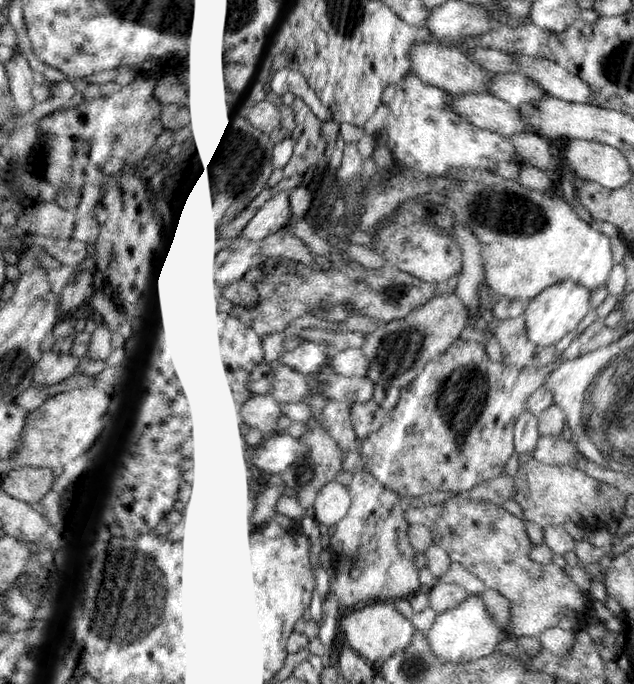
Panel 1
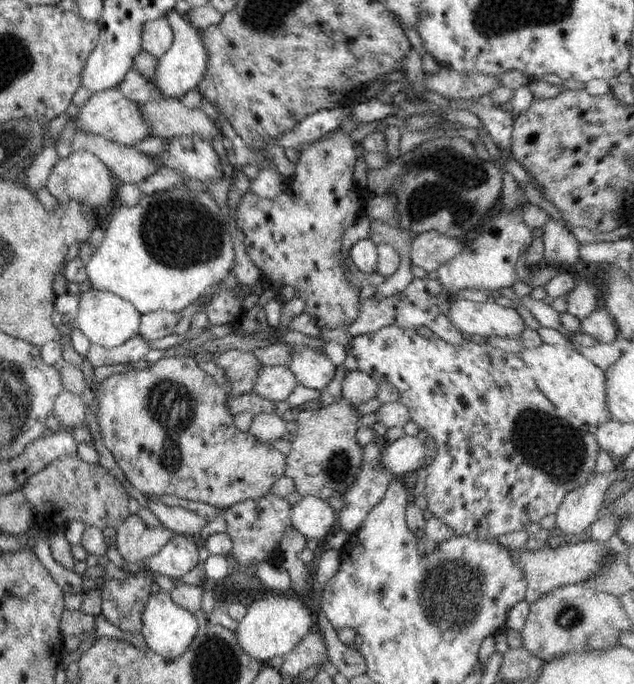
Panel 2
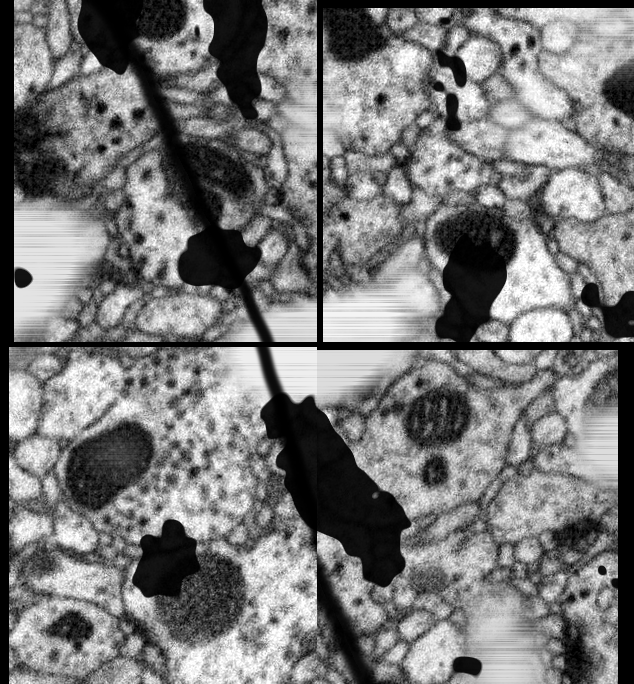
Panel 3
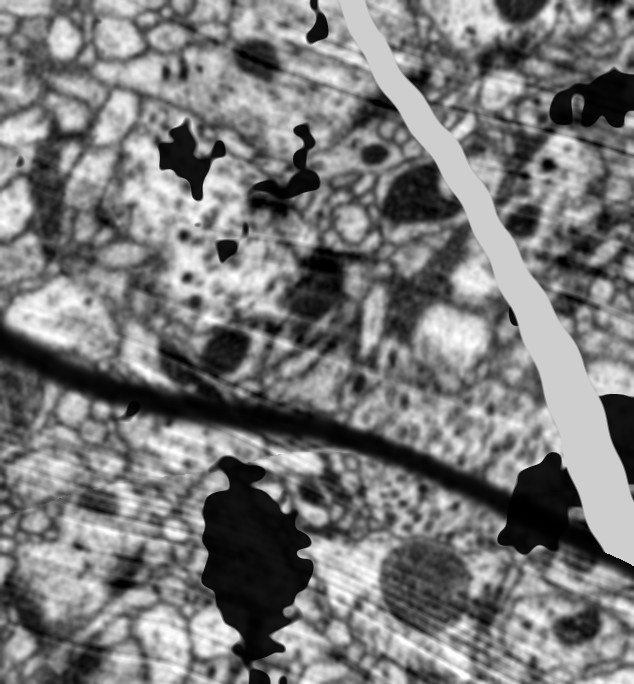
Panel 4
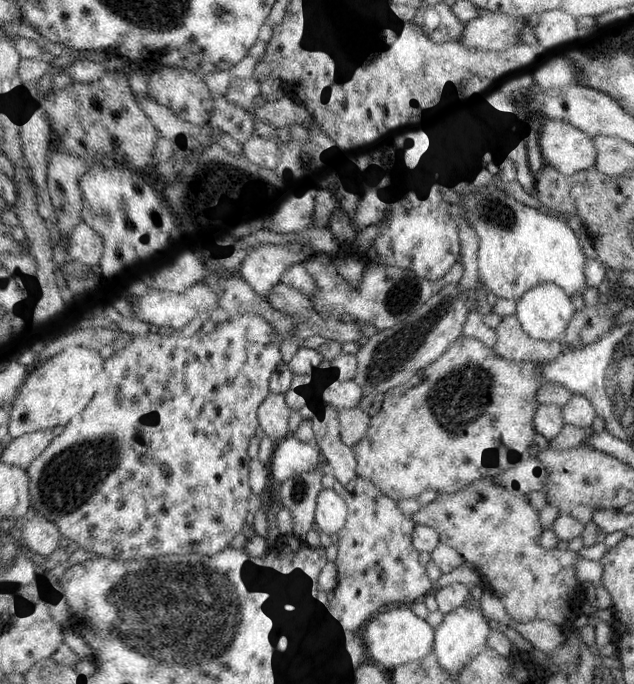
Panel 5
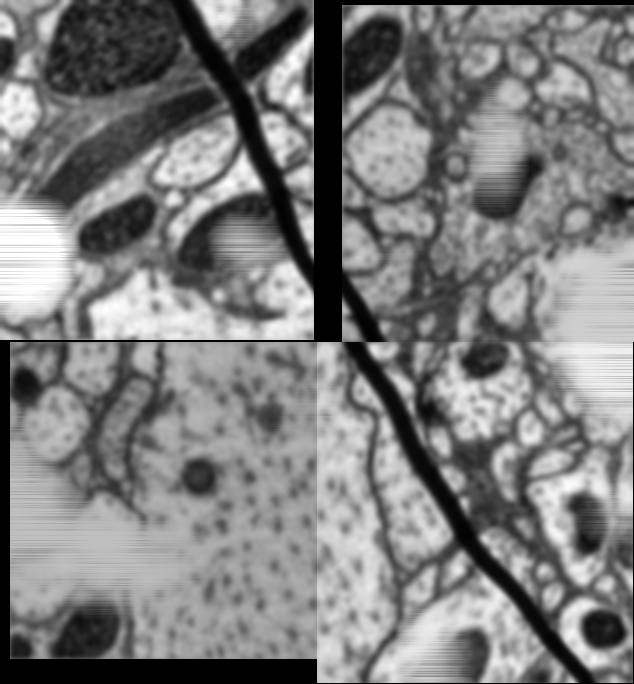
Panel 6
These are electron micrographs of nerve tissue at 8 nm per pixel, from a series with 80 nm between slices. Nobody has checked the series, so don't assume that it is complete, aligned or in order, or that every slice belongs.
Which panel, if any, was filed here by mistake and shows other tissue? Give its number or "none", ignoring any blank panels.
6

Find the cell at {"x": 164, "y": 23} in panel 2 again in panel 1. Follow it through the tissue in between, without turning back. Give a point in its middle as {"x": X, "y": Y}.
{"x": 454, "y": 21}

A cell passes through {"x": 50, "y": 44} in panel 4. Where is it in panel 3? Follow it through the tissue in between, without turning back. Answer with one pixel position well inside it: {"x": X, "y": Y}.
{"x": 558, "y": 37}

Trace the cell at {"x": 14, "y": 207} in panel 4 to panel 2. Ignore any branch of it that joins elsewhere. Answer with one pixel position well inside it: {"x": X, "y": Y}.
{"x": 85, "y": 177}

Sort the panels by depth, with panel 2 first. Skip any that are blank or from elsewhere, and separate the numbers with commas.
2, 3, 1, 5, 4

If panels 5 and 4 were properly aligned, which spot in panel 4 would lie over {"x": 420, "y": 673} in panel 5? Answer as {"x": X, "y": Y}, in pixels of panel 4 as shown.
{"x": 205, "y": 667}

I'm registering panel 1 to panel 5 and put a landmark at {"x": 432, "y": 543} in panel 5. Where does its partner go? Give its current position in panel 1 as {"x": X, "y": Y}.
{"x": 430, "y": 544}

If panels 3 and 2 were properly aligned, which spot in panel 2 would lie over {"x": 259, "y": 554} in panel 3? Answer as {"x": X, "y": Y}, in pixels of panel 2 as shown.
{"x": 405, "y": 551}

